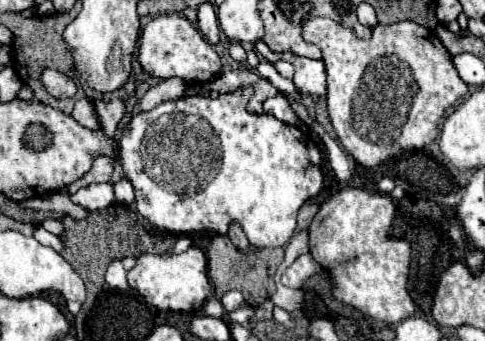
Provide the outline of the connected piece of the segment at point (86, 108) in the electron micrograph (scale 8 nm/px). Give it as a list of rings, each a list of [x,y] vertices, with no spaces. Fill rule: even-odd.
[[[79,100],[79,102],[75,104],[71,116],[73,116],[81,126],[85,126],[85,128],[89,128],[89,130],[99,128],[99,122],[97,122],[95,112],[93,112],[93,104],[91,104],[89,100],[85,100],[85,102]]]

